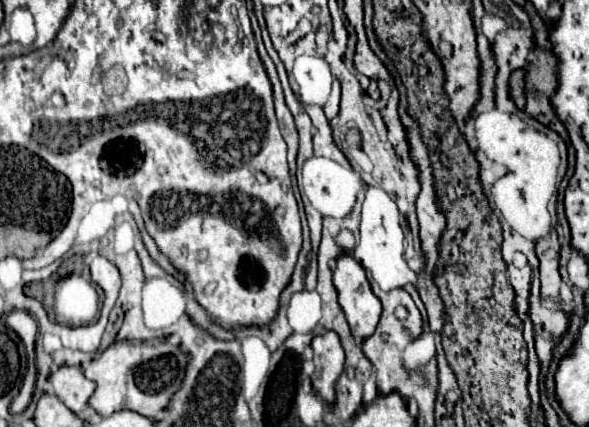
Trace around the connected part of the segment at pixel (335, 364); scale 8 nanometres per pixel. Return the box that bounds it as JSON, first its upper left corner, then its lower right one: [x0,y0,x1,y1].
[312,331,344,403]

